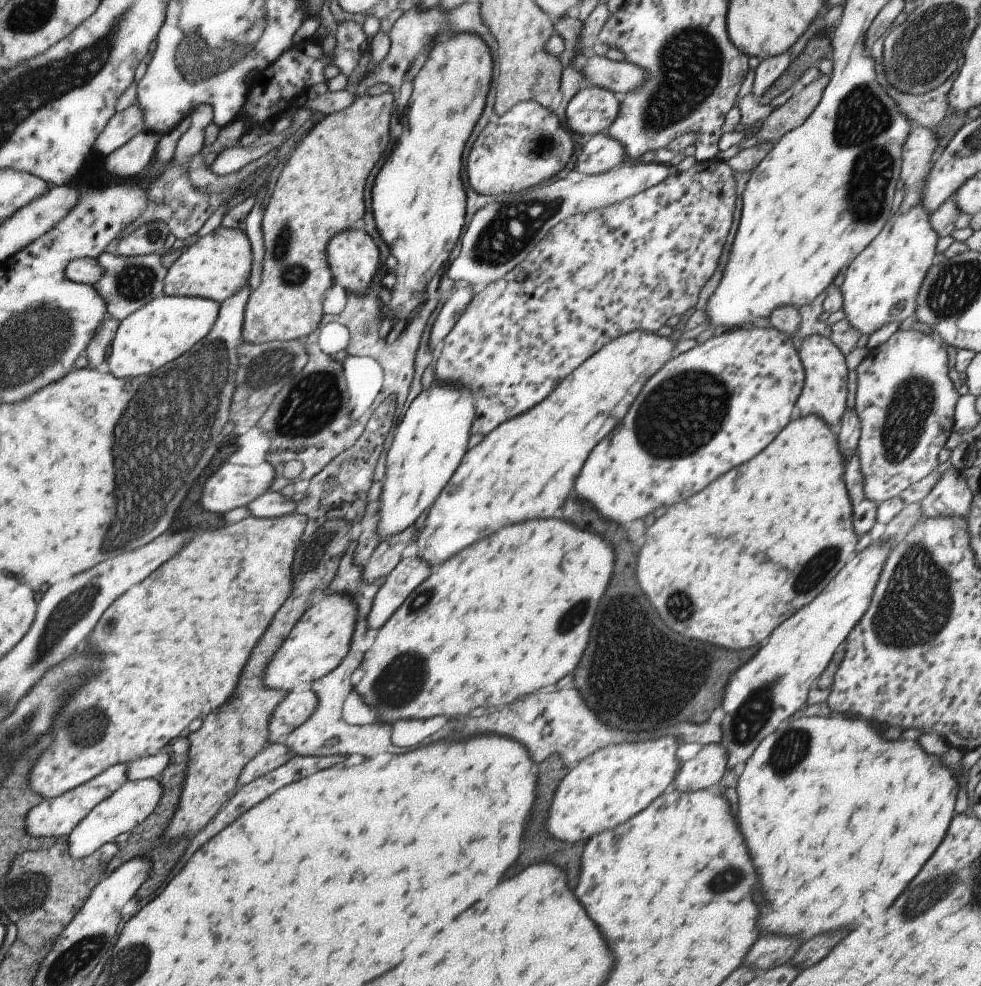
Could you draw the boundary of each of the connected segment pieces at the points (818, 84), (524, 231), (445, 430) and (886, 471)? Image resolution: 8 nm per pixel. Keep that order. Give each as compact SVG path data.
M820 74L816 82L808 84L785 104L774 108L770 116L764 120L761 130L756 134L758 141L775 143L790 130L804 124L804 120L818 106L830 77L828 74Z
M625 160L608 172L583 175L554 182L514 194L503 194L496 202L487 204L472 216L468 228L460 237L460 252L446 273L454 282L467 283L478 293L492 282L504 278L540 244L540 240L562 220L576 214L588 213L614 203L622 202L670 176L669 164L631 162Z
M434 380L410 403L406 414L398 420L394 440L387 456L384 486L379 498L380 522L376 528L380 541L412 526L434 504L468 450L468 439L471 436L470 430L472 430L474 416L476 416L476 406L472 402L470 386L460 388L458 384L440 384L438 380Z
M915 329L898 330L856 367L858 376L855 410L860 418L861 435L858 458L864 474L864 496L877 505L899 494L932 473L938 466L938 454L953 432L955 406L959 399L948 376L948 351L937 337Z

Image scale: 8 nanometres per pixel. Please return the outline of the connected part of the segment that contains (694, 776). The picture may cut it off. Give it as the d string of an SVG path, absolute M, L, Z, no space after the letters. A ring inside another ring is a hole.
M719 743L706 744L694 758L686 761L676 773L676 778L673 780L674 788L680 792L696 792L696 790L721 786L724 783L727 768L728 752L726 752L726 748L720 746Z

